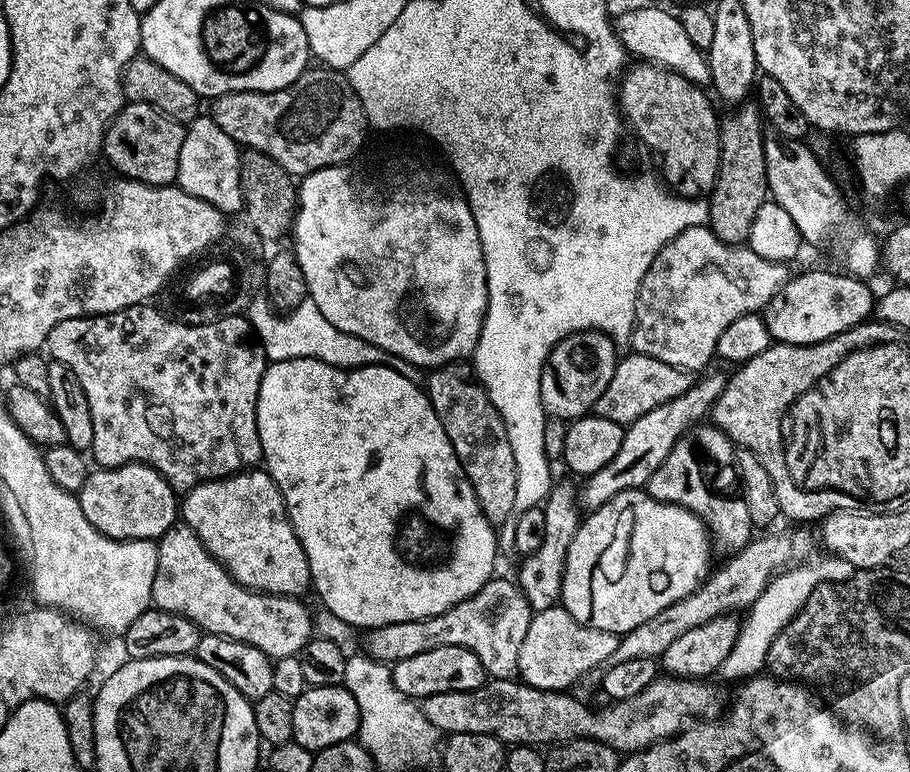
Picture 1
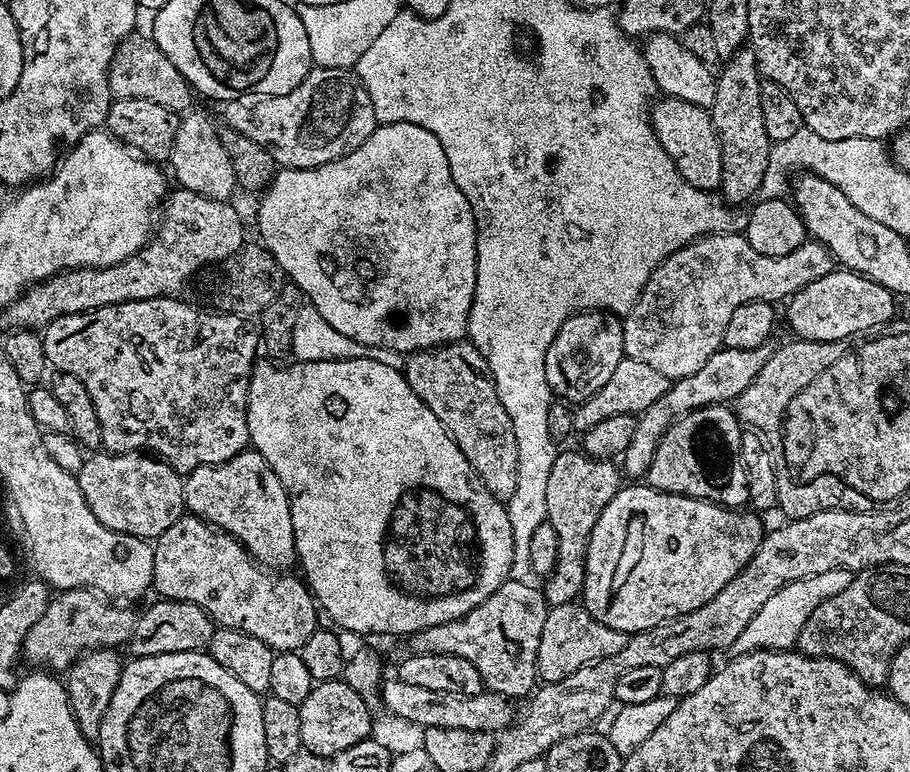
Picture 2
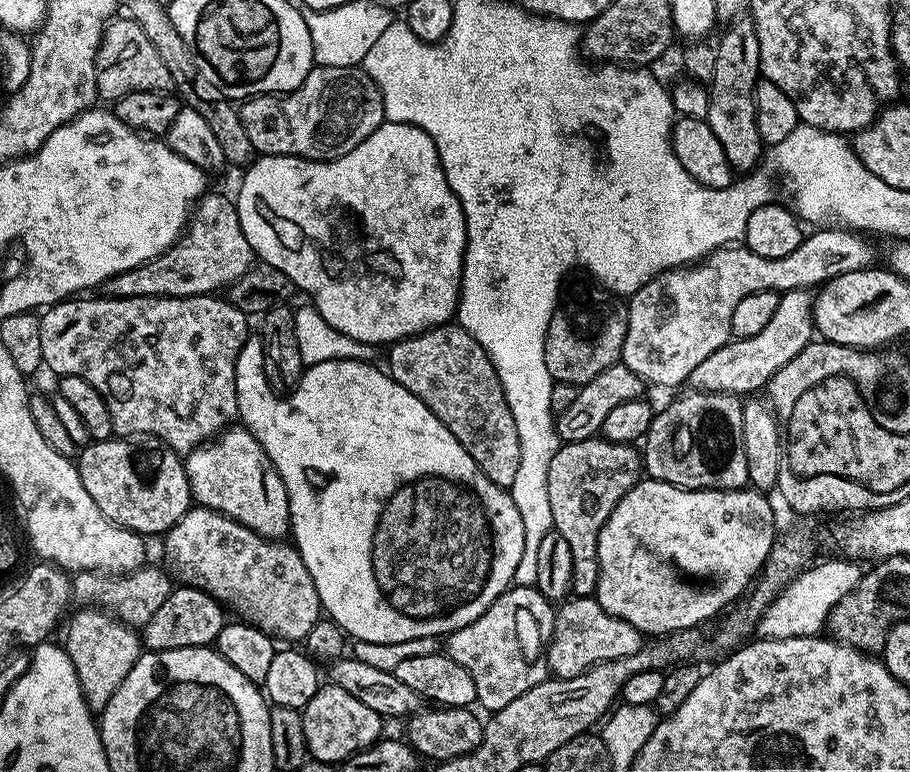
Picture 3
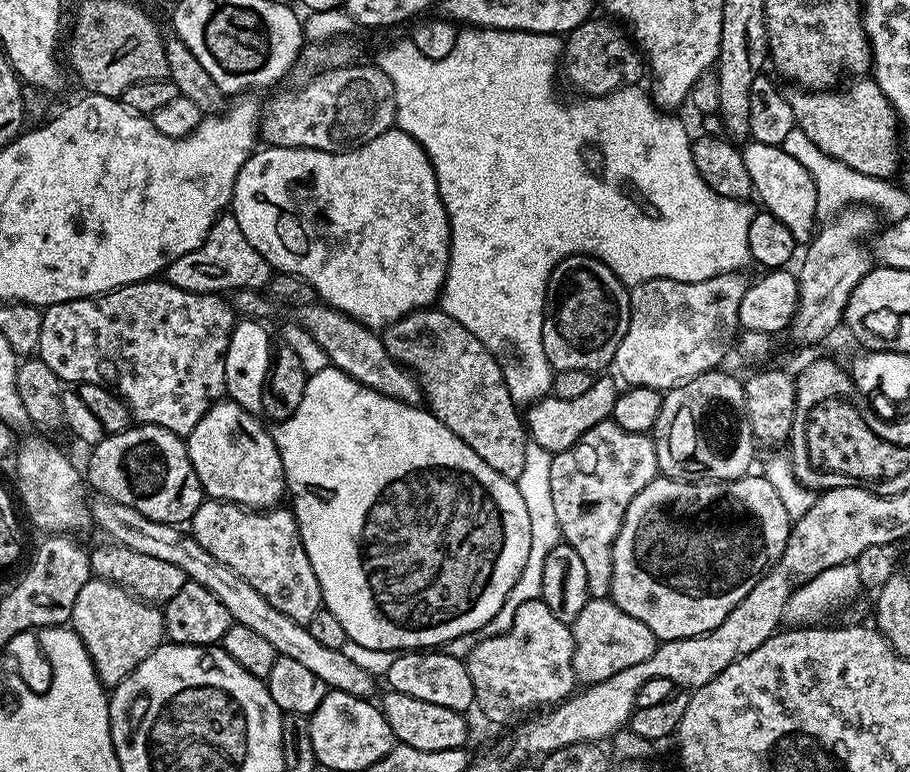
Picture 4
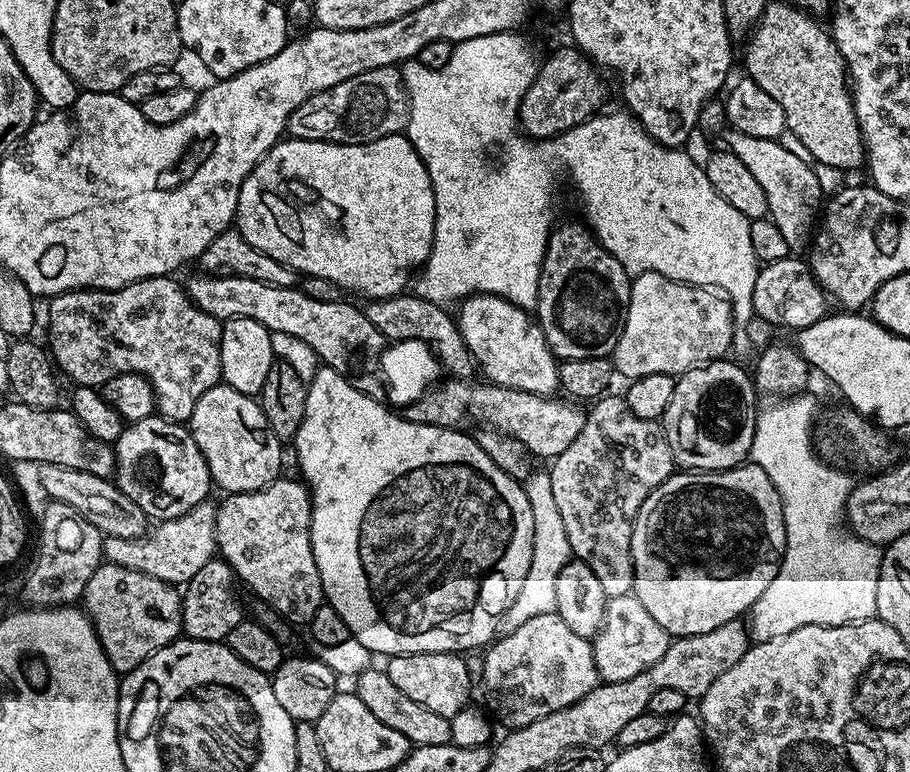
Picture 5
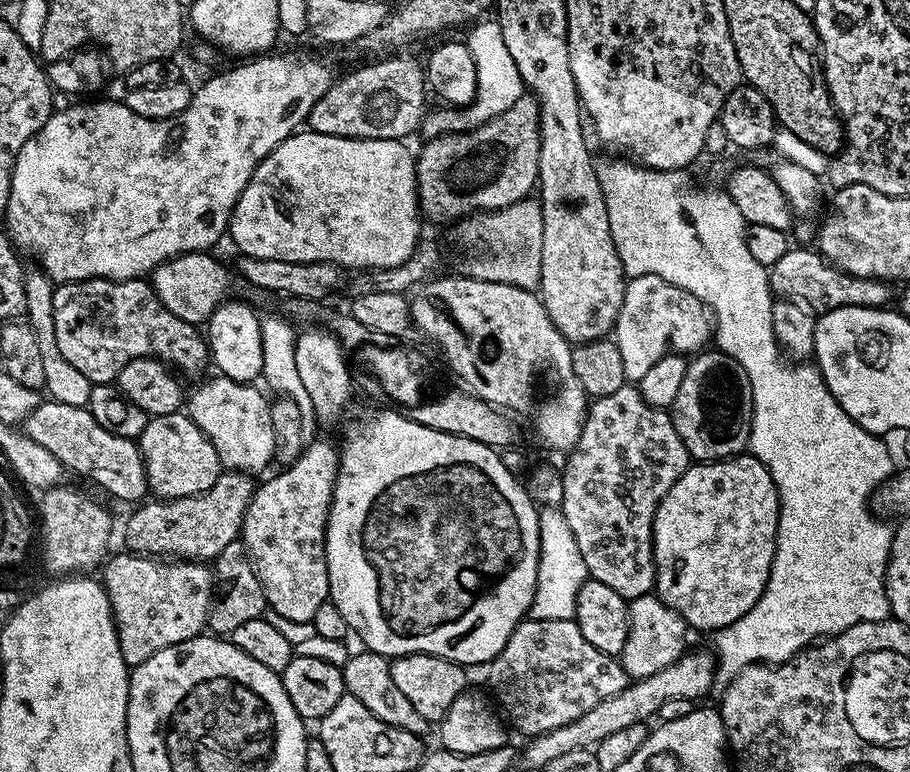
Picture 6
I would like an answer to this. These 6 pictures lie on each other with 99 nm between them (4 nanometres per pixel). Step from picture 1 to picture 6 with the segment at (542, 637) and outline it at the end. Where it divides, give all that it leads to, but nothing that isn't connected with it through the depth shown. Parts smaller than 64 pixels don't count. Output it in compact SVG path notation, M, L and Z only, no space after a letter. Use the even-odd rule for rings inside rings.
M649 594L634 598L628 605L628 633L626 646L620 651L619 661L632 680L644 680L666 670L666 666L683 656L686 651L684 643L688 640L690 629L688 623L673 608L666 606L659 596Z

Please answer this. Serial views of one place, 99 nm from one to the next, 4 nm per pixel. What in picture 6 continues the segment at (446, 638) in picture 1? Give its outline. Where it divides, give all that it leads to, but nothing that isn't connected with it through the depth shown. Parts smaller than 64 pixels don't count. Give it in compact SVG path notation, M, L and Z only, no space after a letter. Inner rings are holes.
M521 620L514 634L510 634L506 646L502 646L492 663L487 665L486 672L488 684L492 687L491 699L498 705L507 723L511 727L513 724L524 738L541 736L582 718L582 714L594 710L598 702L606 702L606 698L618 695L630 683L630 677L619 659L590 646L590 642L582 638L582 630L578 630L575 620Z

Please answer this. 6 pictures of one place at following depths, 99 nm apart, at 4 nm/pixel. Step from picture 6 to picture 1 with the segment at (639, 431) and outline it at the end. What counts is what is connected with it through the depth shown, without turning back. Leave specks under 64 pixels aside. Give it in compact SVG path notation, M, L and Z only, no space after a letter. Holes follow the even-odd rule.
M556 484L547 489L542 505L546 514L546 531L542 537L542 546L534 550L534 554L523 557L519 562L520 573L514 576L522 594L526 594L526 602L530 602L533 613L550 610L560 604L562 594L562 574L566 566L566 554L570 550L570 542L574 542L574 534L582 519L582 509L578 503L578 488L572 484Z

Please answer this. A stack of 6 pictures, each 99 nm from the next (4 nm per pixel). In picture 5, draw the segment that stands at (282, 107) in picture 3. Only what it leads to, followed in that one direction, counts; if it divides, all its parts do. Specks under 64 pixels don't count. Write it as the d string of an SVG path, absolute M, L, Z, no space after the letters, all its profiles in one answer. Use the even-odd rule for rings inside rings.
M379 68L378 70L370 70L366 74L358 74L354 78L346 78L342 82L338 82L338 86L330 86L330 90L322 90L318 94L314 94L306 102L302 102L302 106L298 106L294 110L294 114L290 114L288 119L287 135L294 140L328 140L331 144L369 144L378 138L386 138L403 133L408 127L408 92L404 88L404 79L400 77L400 68Z

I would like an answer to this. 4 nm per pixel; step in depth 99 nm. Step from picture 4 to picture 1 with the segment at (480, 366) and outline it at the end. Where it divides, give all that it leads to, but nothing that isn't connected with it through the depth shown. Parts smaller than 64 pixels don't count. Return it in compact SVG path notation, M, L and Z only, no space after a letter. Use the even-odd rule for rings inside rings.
M457 362L431 369L426 376L426 391L454 446L454 454L458 454L463 476L470 486L474 486L482 514L486 514L494 526L501 526L508 519L511 521L516 512L514 490L518 490L518 470L514 466L516 447L512 444L510 434L506 434L506 422L502 422L502 414L498 414L484 385L477 380L473 365Z

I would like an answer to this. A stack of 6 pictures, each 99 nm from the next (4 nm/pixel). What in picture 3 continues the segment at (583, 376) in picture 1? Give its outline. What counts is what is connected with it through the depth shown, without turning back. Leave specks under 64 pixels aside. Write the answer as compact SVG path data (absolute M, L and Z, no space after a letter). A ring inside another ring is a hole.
M591 287L578 289L576 296L580 300L565 299L550 318L550 326L546 330L544 357L546 370L550 370L555 382L586 385L598 378L602 370L621 359L628 325L628 305L623 299L610 294L606 288Z

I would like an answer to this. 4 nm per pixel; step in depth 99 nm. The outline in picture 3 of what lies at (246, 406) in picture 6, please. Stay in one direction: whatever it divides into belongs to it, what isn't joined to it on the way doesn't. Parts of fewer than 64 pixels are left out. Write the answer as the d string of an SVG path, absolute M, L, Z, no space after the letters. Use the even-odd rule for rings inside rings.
M232 426L187 453L184 469L197 505L220 512L271 541L283 541L290 532L286 486L262 446L243 426Z

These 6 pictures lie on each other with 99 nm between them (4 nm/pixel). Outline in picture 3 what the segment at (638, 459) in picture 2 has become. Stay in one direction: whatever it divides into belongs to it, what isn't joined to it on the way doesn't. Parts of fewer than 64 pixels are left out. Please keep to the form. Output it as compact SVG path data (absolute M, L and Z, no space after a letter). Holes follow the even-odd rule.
M803 288L783 293L778 302L778 310L774 310L774 318L766 322L766 327L759 334L754 334L754 338L733 338L718 346L714 354L706 357L696 369L690 370L687 387L698 392L725 392L741 398L759 393L756 392L759 388L760 391L767 389L774 374L778 374L778 370L782 370L790 358L798 358L798 354L802 354L802 350L813 343L813 299L813 293Z

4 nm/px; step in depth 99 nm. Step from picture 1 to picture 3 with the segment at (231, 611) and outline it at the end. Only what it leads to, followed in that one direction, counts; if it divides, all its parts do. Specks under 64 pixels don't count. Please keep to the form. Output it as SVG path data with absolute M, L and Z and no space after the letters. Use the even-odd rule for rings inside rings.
M200 505L189 508L183 518L164 534L163 540L165 565L178 580L182 579L179 581L211 594L221 605L230 610L232 608L245 623L260 628L274 638L281 636L284 642L303 641L310 634L310 626L322 618L314 578L310 578L306 562L302 562L299 552L289 543L267 540L228 516Z

